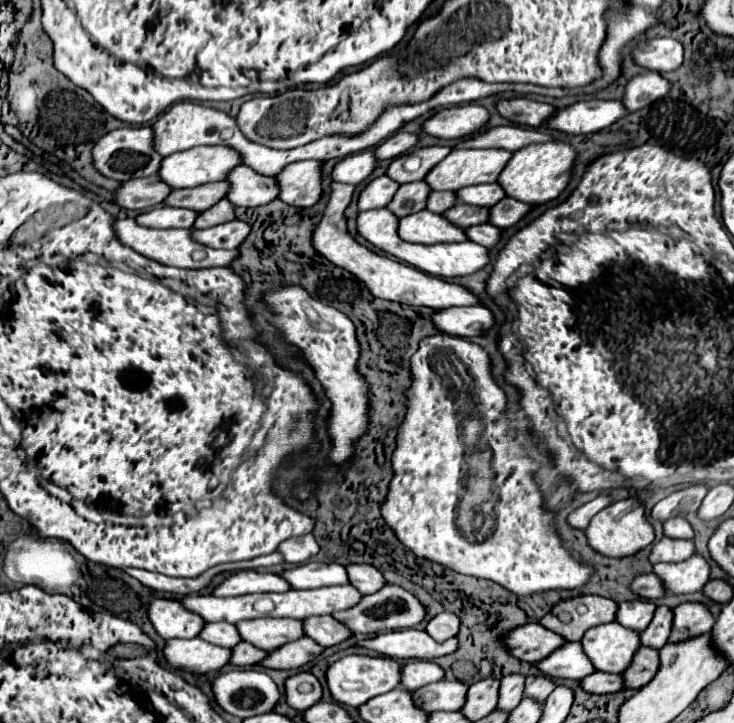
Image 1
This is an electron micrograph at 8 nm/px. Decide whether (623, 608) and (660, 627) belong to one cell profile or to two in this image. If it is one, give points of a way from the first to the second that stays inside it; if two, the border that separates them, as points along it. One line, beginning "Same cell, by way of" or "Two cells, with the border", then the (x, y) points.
Two cells, with the border (639, 634), (642, 631), (644, 631), (646, 627), (648, 627), (650, 621), (652, 621), (653, 619), (654, 611), (656, 611), (657, 607)

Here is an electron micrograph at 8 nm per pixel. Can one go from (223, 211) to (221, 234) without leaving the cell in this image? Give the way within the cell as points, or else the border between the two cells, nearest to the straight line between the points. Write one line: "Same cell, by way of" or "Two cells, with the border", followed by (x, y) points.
Two cells, with the border (194, 226), (200, 229), (206, 229), (206, 227), (215, 227), (216, 225), (220, 225), (220, 223), (233, 221), (235, 218)

